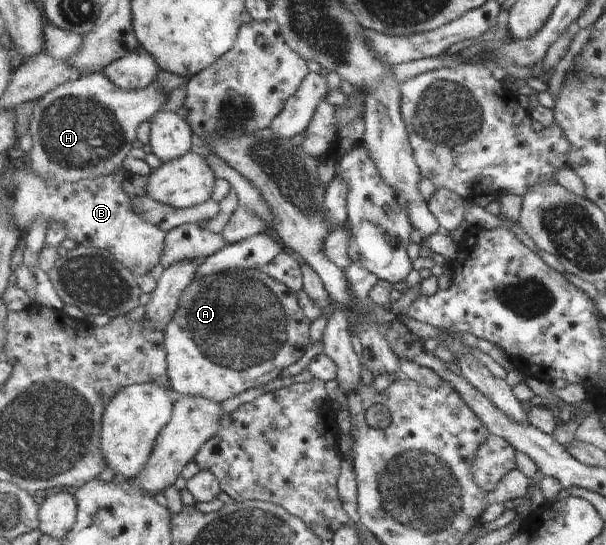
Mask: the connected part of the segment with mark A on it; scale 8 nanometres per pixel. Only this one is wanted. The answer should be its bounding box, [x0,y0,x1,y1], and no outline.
[164,269,312,403]

